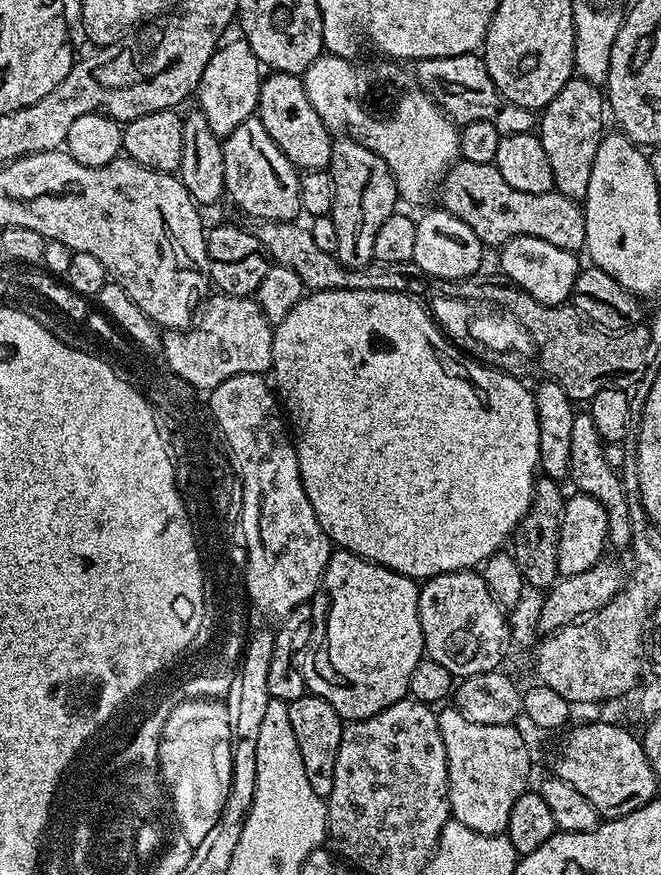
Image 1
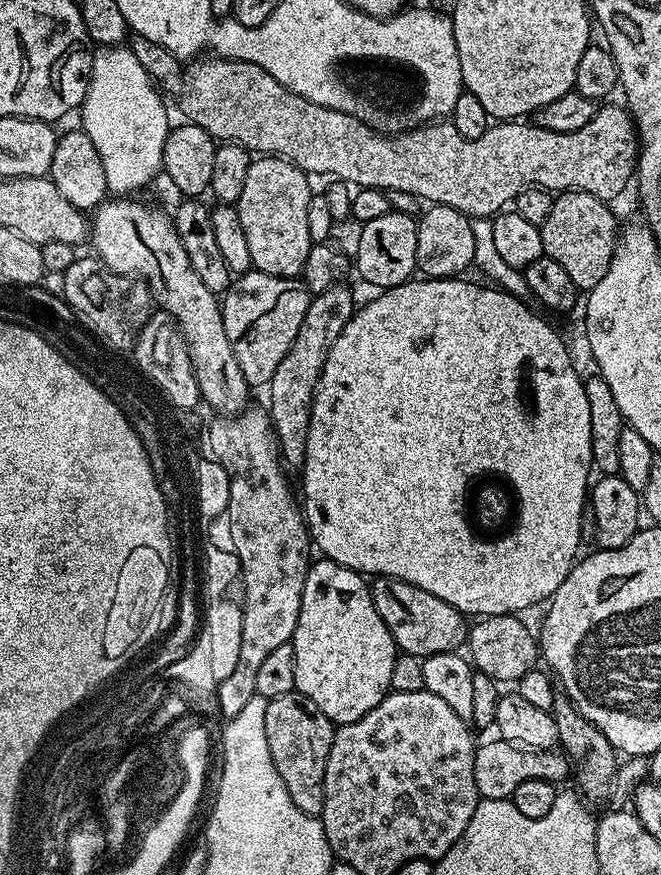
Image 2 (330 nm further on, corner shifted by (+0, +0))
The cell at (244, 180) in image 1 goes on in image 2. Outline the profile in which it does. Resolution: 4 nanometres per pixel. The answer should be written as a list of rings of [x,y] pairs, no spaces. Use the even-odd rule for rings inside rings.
[[[261,155],[246,170],[246,183],[234,205],[246,242],[250,245],[252,268],[271,276],[296,278],[303,273],[313,243],[306,210],[314,188],[308,185],[309,173],[280,156]]]

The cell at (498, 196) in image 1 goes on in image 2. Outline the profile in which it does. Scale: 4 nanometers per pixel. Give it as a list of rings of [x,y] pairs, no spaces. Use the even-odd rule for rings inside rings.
[[[561,192],[553,199],[550,218],[539,225],[544,255],[554,258],[554,262],[570,274],[570,282],[574,282],[578,290],[598,286],[616,253],[618,227],[615,214],[608,208],[611,207],[597,196],[585,192]]]

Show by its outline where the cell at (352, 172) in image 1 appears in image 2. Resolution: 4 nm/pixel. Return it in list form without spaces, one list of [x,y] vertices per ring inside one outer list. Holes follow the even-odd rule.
[[[344,282],[334,283],[326,291],[312,296],[310,306],[306,310],[306,318],[302,318],[302,326],[298,326],[294,346],[290,346],[286,358],[278,362],[278,370],[274,370],[274,378],[266,386],[266,411],[276,432],[281,461],[288,470],[300,470],[304,467],[306,436],[310,434],[310,418],[316,387],[322,378],[326,358],[330,358],[330,350],[334,342],[338,342],[338,334],[346,330],[346,322],[350,322],[354,311],[352,292],[346,285]]]

